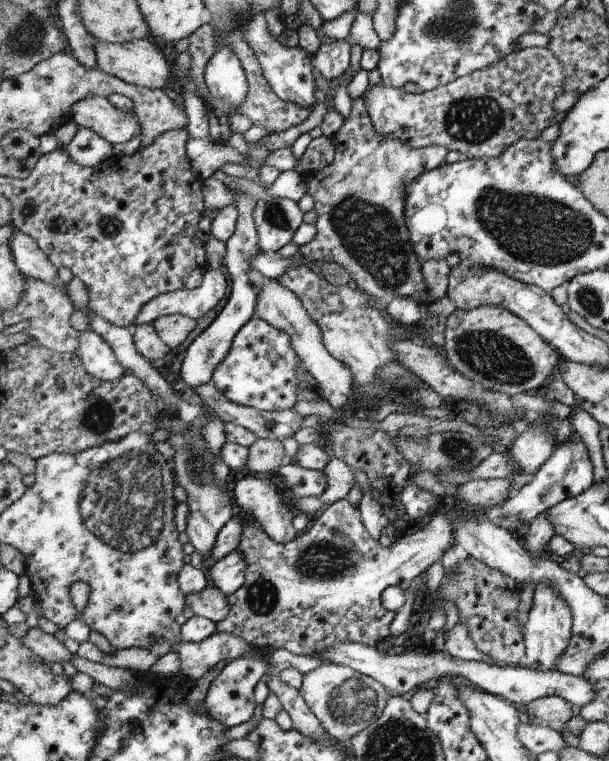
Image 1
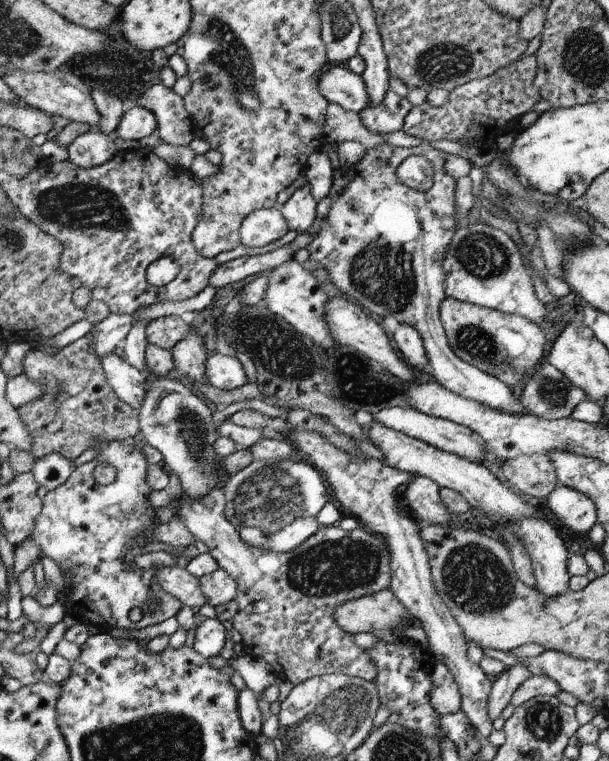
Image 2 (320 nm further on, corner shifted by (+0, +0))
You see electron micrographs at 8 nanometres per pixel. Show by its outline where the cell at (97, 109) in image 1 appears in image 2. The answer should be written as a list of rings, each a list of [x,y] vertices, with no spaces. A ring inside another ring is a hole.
[[[64,68],[54,72],[30,72],[25,70],[8,71],[1,77],[10,87],[10,90],[20,99],[35,109],[40,109],[48,115],[58,115],[68,120],[88,123],[91,128],[96,128],[102,120],[102,114],[96,108],[95,99],[90,93],[82,77],[78,77]]]

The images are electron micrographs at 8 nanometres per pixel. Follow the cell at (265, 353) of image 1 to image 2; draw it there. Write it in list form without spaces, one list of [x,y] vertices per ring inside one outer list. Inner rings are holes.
[[[210,353],[205,364],[207,382],[219,390],[234,390],[246,384],[244,368],[234,356]]]

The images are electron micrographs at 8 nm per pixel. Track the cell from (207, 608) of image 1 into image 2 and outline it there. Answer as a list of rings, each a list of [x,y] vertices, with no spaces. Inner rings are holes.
[[[159,566],[156,580],[162,587],[175,596],[183,606],[203,606],[208,603],[207,597],[203,592],[200,578],[188,572],[186,567]]]

